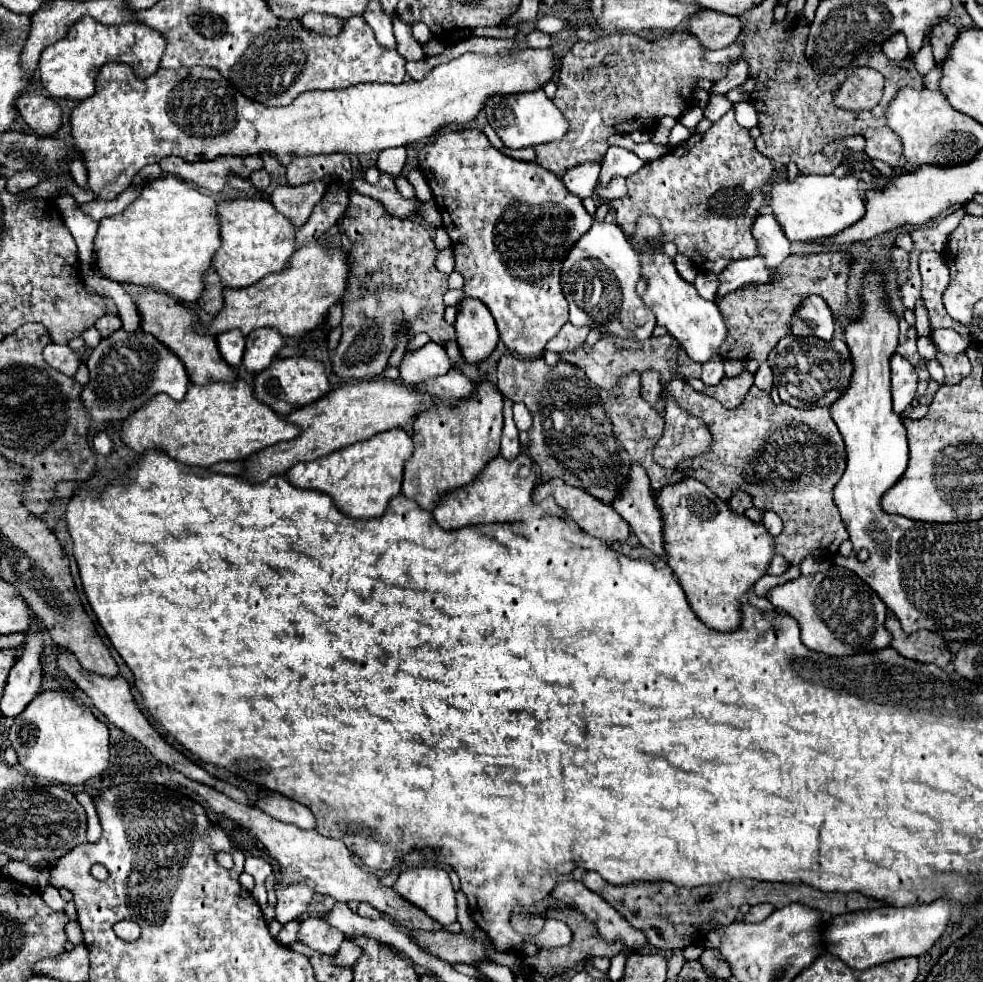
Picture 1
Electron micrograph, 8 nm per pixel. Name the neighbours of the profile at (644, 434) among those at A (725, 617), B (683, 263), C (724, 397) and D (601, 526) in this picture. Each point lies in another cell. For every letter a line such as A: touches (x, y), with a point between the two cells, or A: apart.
A: touches (661, 486)
B: apart
C: apart
D: touches (578, 488)

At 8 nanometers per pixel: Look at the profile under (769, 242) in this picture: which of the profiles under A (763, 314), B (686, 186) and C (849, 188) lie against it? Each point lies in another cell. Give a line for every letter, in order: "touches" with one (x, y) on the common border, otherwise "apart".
A: touches (782, 261)
B: touches (754, 235)
C: touches (781, 228)

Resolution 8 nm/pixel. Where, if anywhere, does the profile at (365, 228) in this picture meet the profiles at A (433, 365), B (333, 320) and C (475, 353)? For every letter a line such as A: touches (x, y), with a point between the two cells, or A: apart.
A: touches (437, 342)
B: touches (342, 312)
C: touches (455, 332)

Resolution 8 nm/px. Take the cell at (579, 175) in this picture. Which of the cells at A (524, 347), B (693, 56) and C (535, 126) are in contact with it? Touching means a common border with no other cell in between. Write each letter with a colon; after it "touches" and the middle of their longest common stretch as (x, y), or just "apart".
A: touches (569, 190)
B: touches (580, 164)
C: apart

